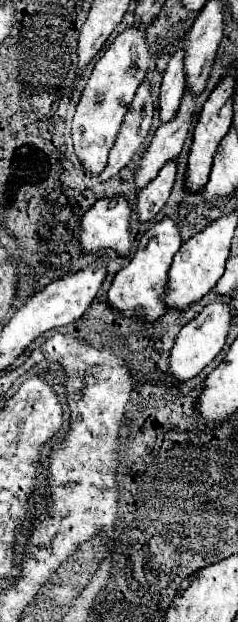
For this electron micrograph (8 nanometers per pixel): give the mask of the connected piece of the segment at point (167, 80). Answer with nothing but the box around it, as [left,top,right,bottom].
[160,41,186,121]

